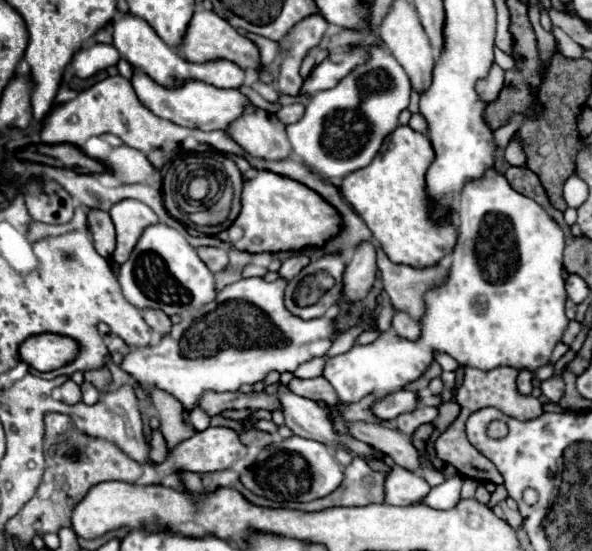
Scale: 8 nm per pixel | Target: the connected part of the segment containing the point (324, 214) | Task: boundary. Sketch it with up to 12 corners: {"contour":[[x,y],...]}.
{"contour":[[273,172],[245,180],[219,240],[237,250],[321,248],[341,216]]}

